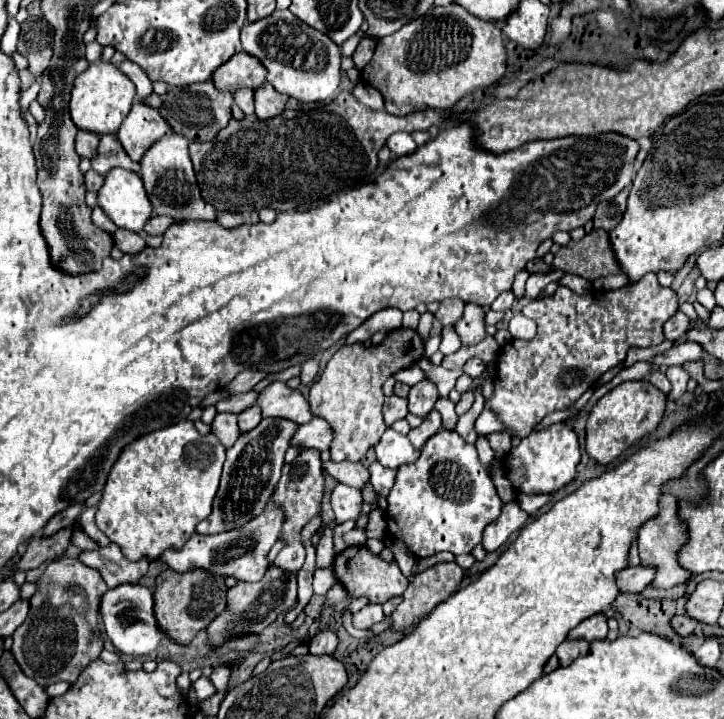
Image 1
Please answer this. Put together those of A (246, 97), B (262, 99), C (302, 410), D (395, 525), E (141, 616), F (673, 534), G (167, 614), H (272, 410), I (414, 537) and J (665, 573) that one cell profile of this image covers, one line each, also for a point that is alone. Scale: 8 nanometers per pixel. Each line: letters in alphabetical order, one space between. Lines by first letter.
A
B
C H
D I
E
F J
G

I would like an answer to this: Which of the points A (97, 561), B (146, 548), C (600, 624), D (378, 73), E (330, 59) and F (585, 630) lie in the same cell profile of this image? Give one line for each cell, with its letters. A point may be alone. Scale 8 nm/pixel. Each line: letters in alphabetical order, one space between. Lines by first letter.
A
B
C F
D
E

